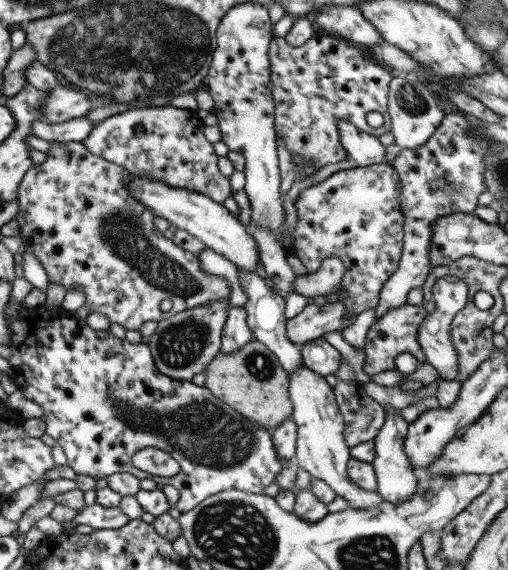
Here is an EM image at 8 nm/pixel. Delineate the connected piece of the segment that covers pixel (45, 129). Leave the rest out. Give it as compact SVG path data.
M83 116L60 124L35 121L31 125L31 133L39 137L39 139L45 139L49 142L81 142L83 139L86 139L93 127L93 121L89 120L87 116Z

